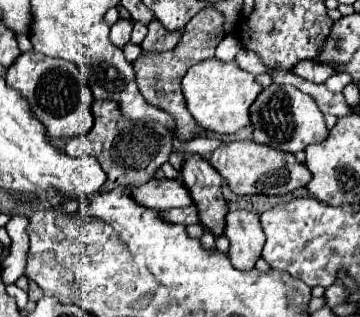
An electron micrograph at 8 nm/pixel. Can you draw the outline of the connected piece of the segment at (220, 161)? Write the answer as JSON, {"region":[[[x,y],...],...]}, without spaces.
{"region":[[[252,138],[236,140],[220,144],[210,158],[210,164],[220,172],[222,178],[228,180],[228,186],[234,194],[268,194],[268,196],[280,196],[290,194],[296,188],[304,188],[308,184],[308,168],[300,162],[296,162],[294,154],[274,150],[264,144],[256,144]]]}

